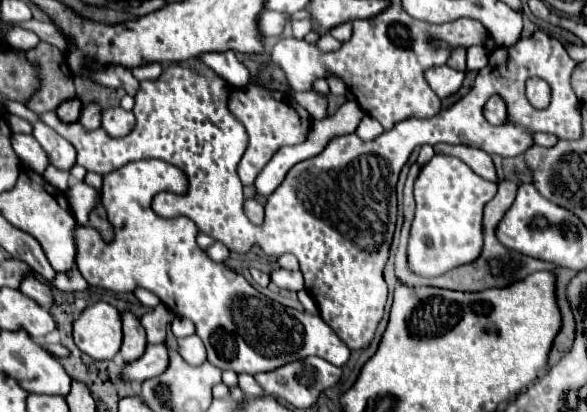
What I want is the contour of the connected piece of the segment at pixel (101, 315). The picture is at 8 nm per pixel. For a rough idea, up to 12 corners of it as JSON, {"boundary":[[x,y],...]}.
{"boundary":[[97,301],[73,321],[75,345],[93,359],[121,349],[119,311]]}

